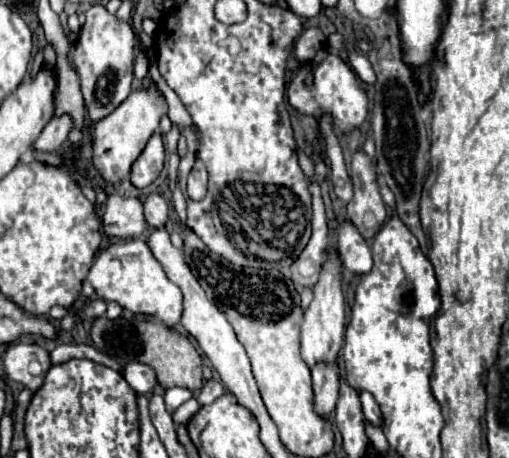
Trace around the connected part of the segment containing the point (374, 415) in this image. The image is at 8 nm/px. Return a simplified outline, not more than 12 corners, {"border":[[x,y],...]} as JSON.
{"border":[[359,393],[365,419],[381,425],[381,411],[371,393]]}

